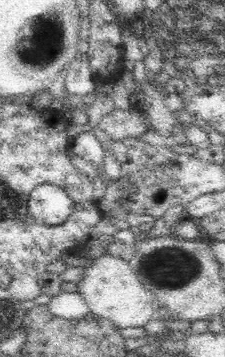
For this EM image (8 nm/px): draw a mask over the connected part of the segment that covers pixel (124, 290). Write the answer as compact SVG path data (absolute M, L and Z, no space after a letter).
M104 255L94 258L90 266L84 267L85 273L77 284L77 290L92 314L110 320L120 328L138 328L152 320L156 300L152 291L145 288L131 265L116 256Z

